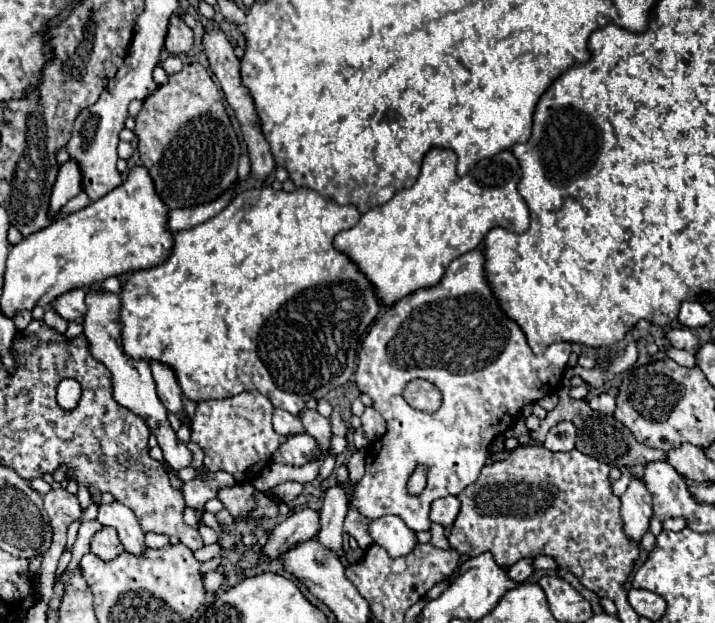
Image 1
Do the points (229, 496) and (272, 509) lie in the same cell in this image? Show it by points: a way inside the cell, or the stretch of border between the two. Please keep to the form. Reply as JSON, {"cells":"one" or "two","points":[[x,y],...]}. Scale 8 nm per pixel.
{"cells":"two","points":[[246,518],[247,513],[255,508],[255,495],[257,494],[257,491]]}

